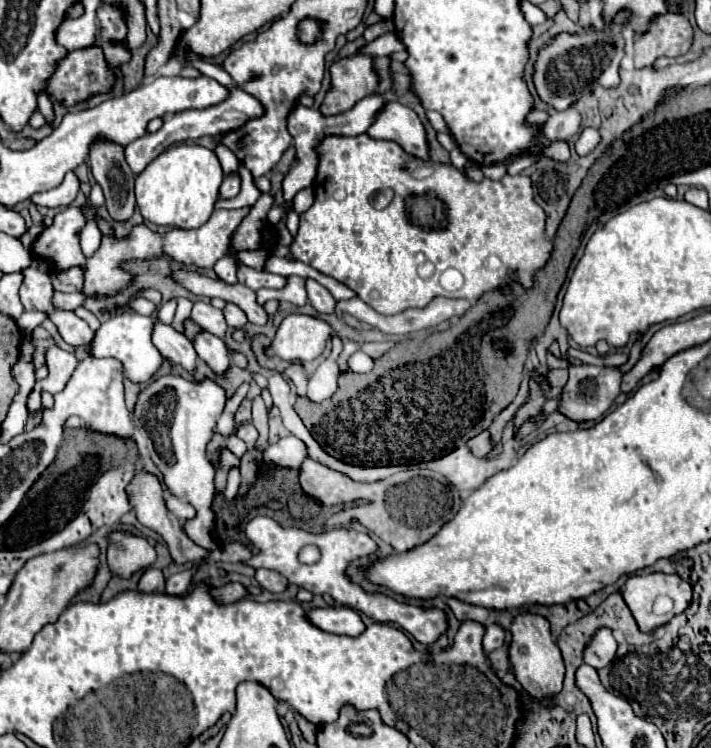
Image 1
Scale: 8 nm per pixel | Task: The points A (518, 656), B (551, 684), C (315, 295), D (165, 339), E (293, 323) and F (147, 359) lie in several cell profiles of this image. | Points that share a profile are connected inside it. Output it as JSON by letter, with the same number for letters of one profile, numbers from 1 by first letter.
{"A":1,"B":1,"C":2,"D":3,"E":4,"F":5}

